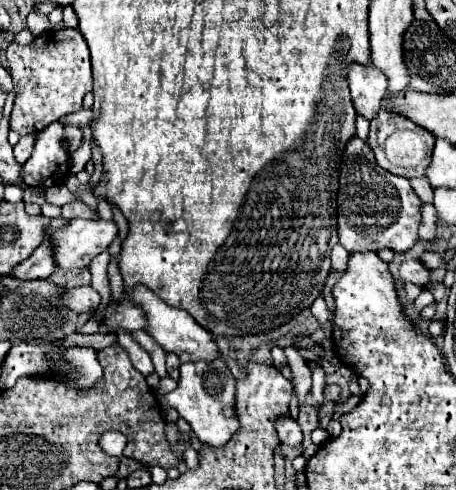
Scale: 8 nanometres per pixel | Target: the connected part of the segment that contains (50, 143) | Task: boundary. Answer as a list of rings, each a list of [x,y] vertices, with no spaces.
[[[60,121],[38,133],[34,151],[22,167],[22,179],[30,187],[62,183],[68,173],[68,151],[64,149],[64,125]]]

